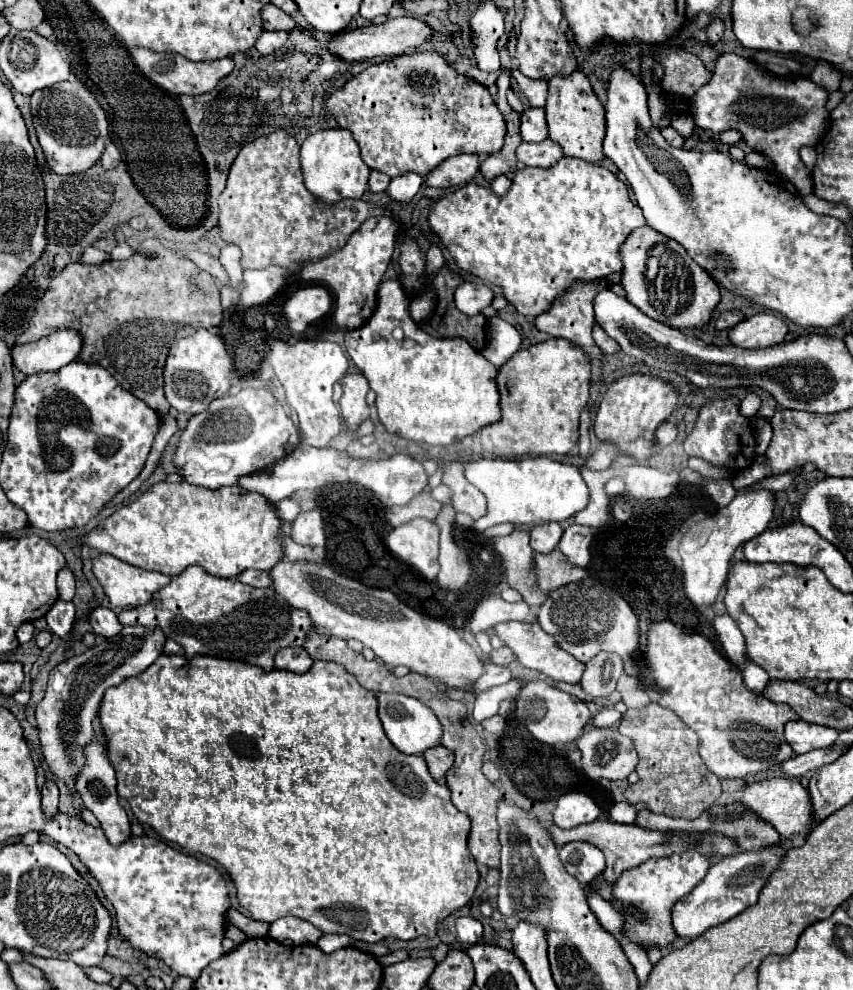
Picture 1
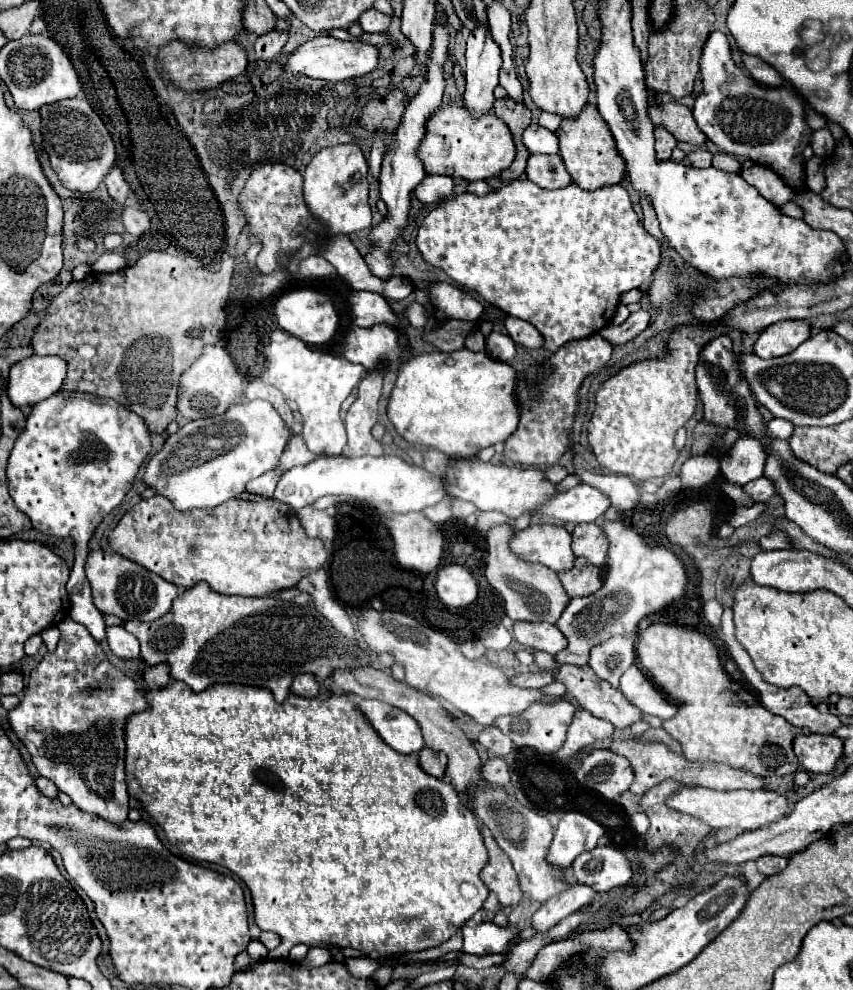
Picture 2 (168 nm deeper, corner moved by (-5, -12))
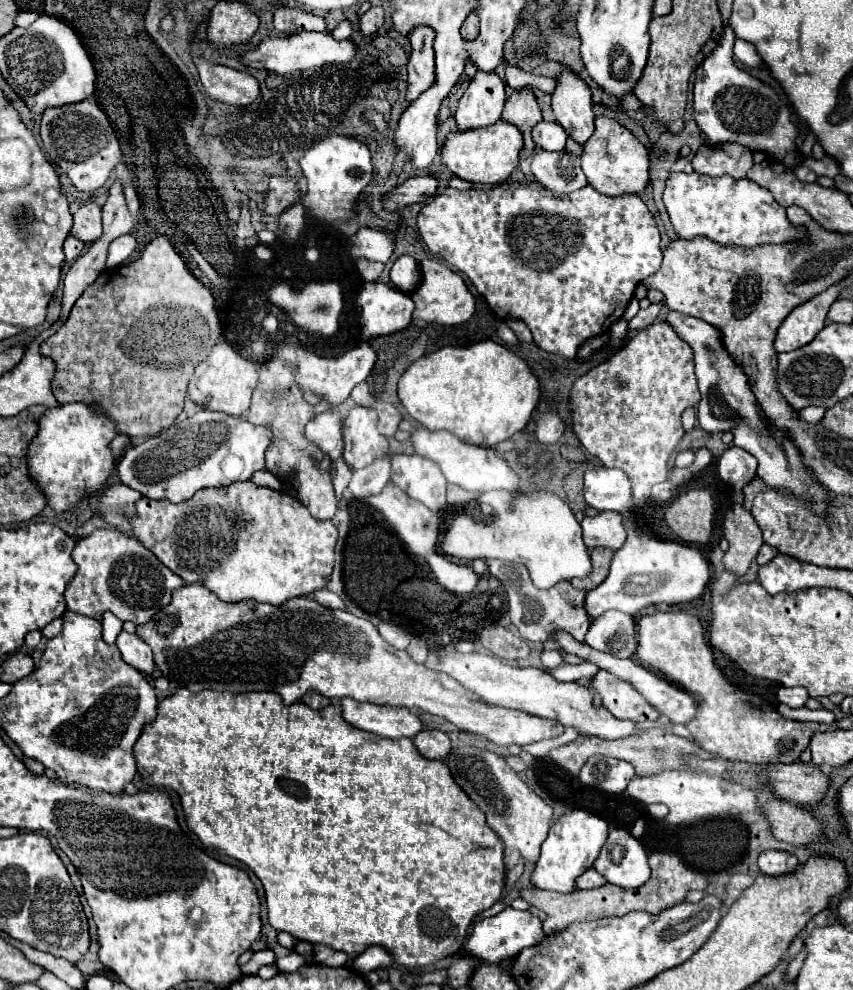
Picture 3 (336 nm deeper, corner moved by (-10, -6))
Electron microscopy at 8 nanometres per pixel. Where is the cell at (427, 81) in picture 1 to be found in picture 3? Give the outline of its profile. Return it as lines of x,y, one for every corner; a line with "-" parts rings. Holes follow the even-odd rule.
498,119
488,127
466,129
466,131
452,131
444,145
440,147
442,163
460,179
472,183
502,183
510,177
514,167
518,165
518,155
522,149
522,135
518,133
516,125

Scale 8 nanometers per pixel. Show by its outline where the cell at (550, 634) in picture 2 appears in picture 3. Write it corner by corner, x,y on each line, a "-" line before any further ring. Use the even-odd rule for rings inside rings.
556,629
556,631
552,633
552,639
554,639
564,651
568,651
568,653
584,659
584,661
596,663
600,669
606,669
606,671
614,673
616,677
620,677
622,681
630,683
658,713
664,713
672,723
682,723
682,725
684,725
686,721
690,721
690,719
694,717
694,713
696,713
696,703
694,703
694,699
692,699
692,695
690,695
688,691
674,687
674,685
668,683
664,677
660,677
660,675
644,669
644,667
642,667
640,663
636,663
634,659
620,659
620,657
612,657
612,655
608,655
608,653
600,653
600,651
588,647
586,643
576,641
572,635
568,635
568,633
562,631
562,629

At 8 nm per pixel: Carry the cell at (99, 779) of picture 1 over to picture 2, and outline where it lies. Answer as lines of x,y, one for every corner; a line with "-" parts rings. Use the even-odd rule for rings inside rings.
67,617
57,627
61,631
59,645
55,651
47,651
31,671
27,689
19,697
19,705
9,711
9,725
21,743
27,745
39,775
51,779
79,809
119,825
127,819
129,811
129,793
125,783
125,723
131,715
147,709
145,693
137,681
111,665
103,647
81,623

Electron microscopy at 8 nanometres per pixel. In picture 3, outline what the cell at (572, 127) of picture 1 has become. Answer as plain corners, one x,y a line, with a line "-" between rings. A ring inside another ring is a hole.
596,117
596,129
592,137
582,145
580,161
588,183
604,195
614,197
624,193
638,193
648,183
650,157
646,147
626,127
608,117

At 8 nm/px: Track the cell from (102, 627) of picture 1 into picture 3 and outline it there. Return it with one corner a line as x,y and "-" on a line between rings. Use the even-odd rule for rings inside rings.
122,631
116,639
116,645
122,653
122,659
138,669
140,673
152,673
154,669
154,659
152,659
152,649
136,635
136,633
126,633

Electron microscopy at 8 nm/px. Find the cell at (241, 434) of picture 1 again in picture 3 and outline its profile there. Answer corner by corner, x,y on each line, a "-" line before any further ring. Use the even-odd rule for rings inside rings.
198,411
180,425
172,425
160,435
150,437
142,445
130,447
118,461
118,475
124,485
140,491
150,499
168,499
172,503
188,501
200,489
222,489
236,481
248,481
254,471
266,469
266,451
272,445
272,427
254,425
244,417
234,417
214,411

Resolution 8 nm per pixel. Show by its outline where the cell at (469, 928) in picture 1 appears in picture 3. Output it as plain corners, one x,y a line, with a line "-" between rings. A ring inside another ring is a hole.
506,907
498,915
482,919
472,927
470,937
464,943
464,951
470,957
478,957
478,959
484,959
488,963
498,963
506,957
520,953
524,947
538,945
544,939
546,939
546,935
542,933
542,921
536,915
532,915
530,911
516,911
512,907

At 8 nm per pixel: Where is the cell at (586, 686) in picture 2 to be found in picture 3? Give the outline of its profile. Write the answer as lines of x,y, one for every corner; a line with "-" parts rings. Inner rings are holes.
598,671
590,679
590,689
594,689
602,697
602,705
616,719
630,719
634,723
656,721
658,711
648,705
626,681
620,681
616,675
608,671

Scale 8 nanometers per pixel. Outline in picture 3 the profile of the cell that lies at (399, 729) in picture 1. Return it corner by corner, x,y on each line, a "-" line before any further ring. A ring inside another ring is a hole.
344,697
342,713
350,725
386,739
414,739
422,731
418,715
406,707
376,705
370,701
354,701
352,697

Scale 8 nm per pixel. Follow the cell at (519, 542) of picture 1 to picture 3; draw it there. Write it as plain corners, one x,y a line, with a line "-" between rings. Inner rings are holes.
494,559
488,563
488,569
492,577
500,579
500,583
506,589
506,595
512,597
512,601
508,601
508,615
524,639
544,643
546,639
550,639
554,629
564,629
578,641
584,641
584,635
590,627
590,617
584,611
586,591
574,589
568,581
558,581
552,589
538,589
530,579
528,569
524,569
524,565
518,563
504,563

